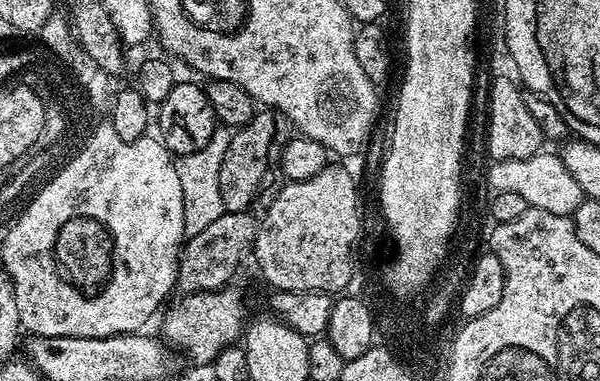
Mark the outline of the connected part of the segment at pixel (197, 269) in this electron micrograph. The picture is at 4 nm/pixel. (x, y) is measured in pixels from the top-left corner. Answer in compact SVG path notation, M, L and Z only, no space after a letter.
M224 211L219 218L201 234L190 237L184 243L179 258L179 279L177 288L180 293L211 292L214 288L225 288L232 283L235 271L243 259L248 259L249 253L255 247L255 236L259 233L259 224L251 217L250 211Z

